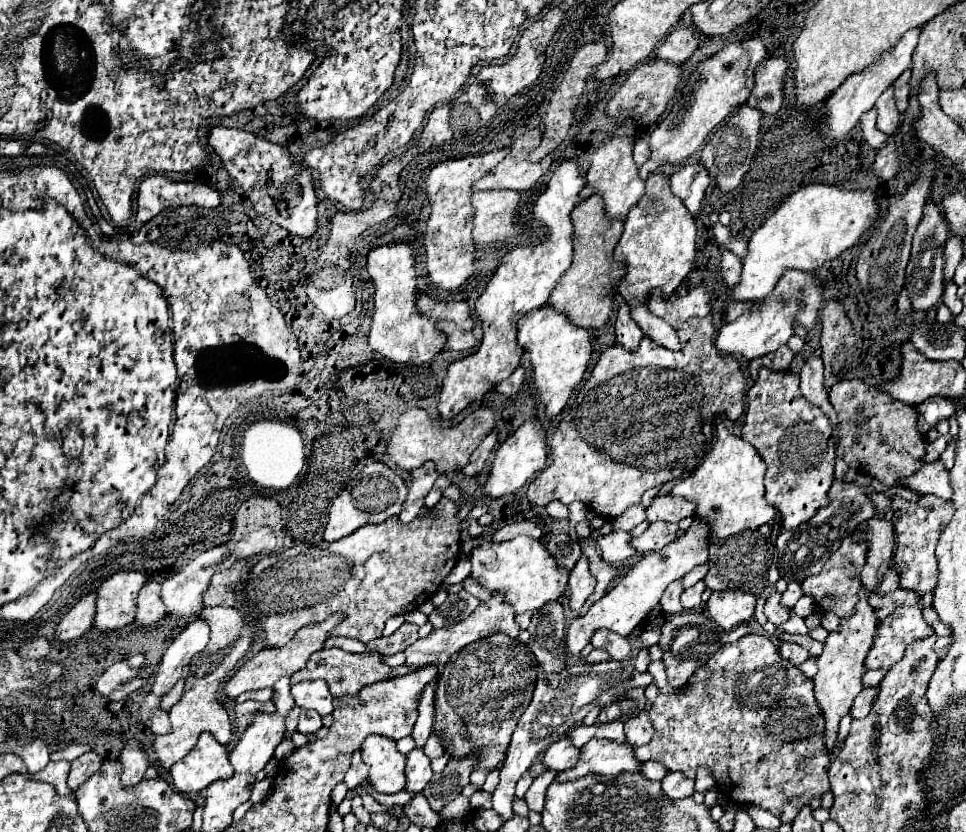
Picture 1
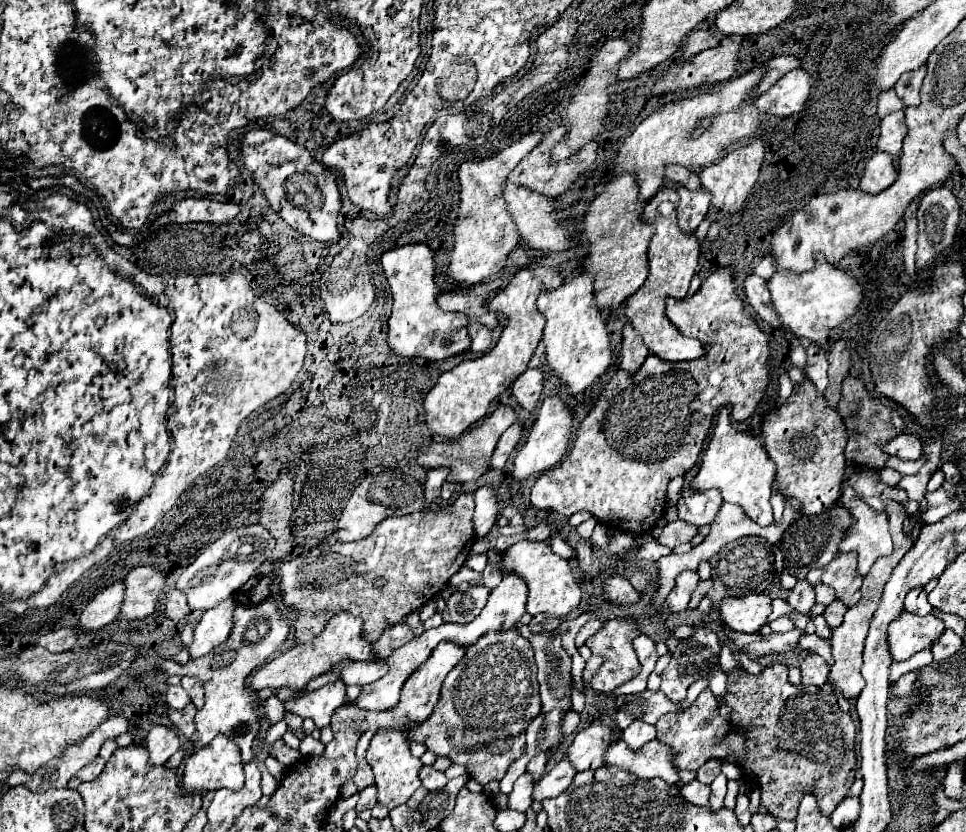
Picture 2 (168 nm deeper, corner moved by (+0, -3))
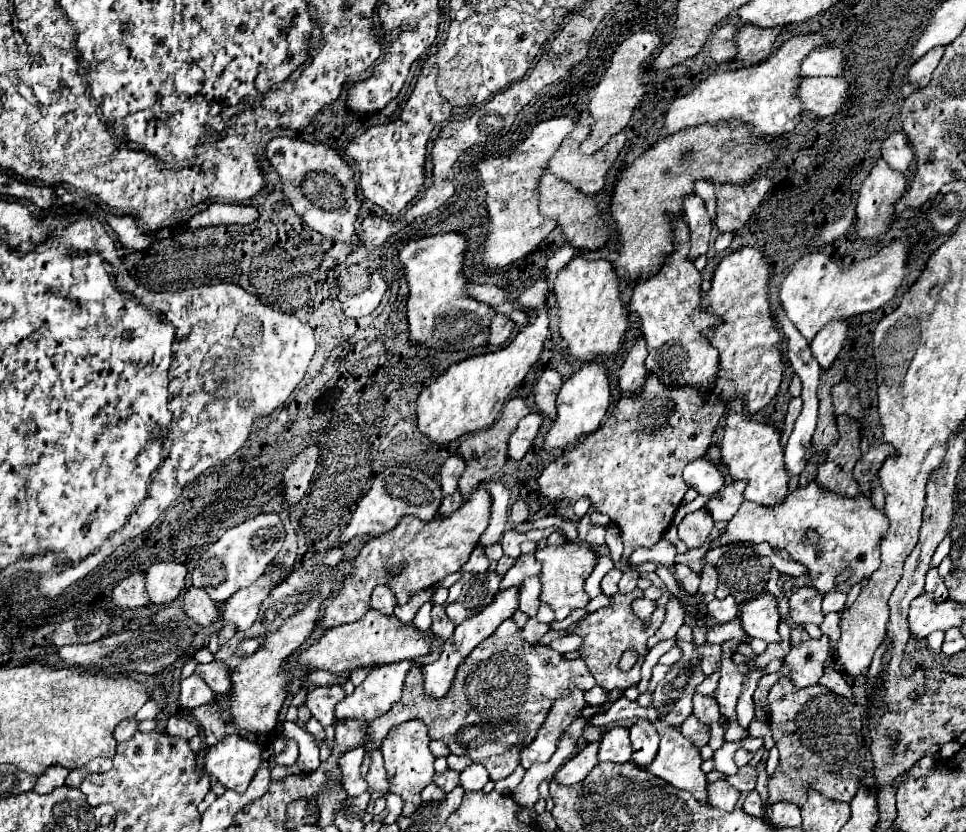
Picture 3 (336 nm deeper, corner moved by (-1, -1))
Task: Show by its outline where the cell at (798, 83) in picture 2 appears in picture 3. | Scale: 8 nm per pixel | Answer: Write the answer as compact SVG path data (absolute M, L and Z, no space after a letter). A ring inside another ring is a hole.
M804 77L798 87L798 97L808 111L828 117L846 103L848 89L850 83L842 77Z

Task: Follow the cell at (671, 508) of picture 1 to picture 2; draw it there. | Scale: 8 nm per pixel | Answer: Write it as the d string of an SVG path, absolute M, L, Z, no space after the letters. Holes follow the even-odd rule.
M685 487L677 501L677 517L689 525L701 527L709 525L721 507L721 495L717 489L707 491L693 491Z

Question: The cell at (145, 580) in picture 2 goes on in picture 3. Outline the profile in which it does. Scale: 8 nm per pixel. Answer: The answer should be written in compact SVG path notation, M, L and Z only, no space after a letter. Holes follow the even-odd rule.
M152 563L146 571L146 589L150 603L162 605L174 601L186 585L188 567L184 563Z

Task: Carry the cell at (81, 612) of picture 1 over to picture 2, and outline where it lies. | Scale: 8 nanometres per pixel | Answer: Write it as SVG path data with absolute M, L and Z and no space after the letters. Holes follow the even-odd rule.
M117 581L111 587L105 587L83 609L77 625L85 631L97 631L109 625L111 621L115 621L119 613L119 605L123 601L123 591L125 591L123 581Z

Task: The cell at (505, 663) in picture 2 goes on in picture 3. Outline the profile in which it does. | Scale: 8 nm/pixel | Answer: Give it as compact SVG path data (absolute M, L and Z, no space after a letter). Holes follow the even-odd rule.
M506 619L490 639L460 663L446 697L432 699L423 692L423 680L422 666L415 664L406 675L402 699L394 703L386 717L370 725L372 741L364 745L366 759L362 775L370 767L370 749L380 747L394 725L408 719L422 719L430 729L430 737L448 743L454 755L468 755L474 763L484 765L492 781L506 779L520 765L520 751L534 741L554 699L568 695L574 687L592 689L596 685L580 657L566 661L552 647L530 645L512 619Z

